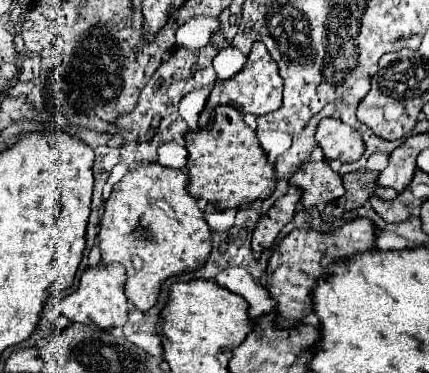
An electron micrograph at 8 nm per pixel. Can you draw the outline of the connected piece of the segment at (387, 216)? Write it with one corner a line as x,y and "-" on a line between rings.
377,195
375,197
371,197
369,199
369,203
371,203
371,207
375,209
375,213
381,217
381,219
385,219
387,223
401,223
401,221
405,221
411,213
409,213
409,203
403,203
401,199
395,199
395,201
383,201
383,199
379,199

